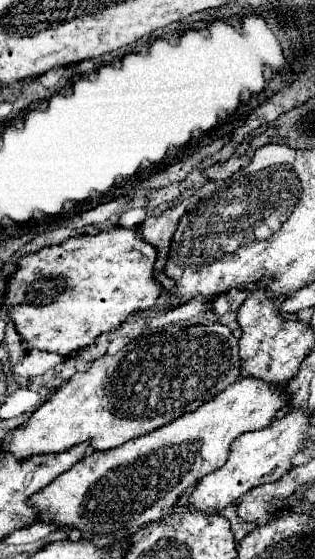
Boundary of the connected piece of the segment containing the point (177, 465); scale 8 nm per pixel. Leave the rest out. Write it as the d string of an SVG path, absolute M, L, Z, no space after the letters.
M243 377L235 381L235 385L229 385L223 393L213 397L213 401L201 405L195 413L187 413L187 417L179 417L169 425L163 425L143 437L135 437L111 451L93 451L85 459L77 461L67 473L61 473L61 477L47 485L47 489L35 493L29 503L43 513L43 517L39 517L41 521L51 519L55 525L71 525L81 533L93 535L119 533L159 521L171 513L177 497L189 485L193 485L203 475L221 469L227 463L231 443L239 435L263 429L277 417L283 417L289 397L291 395L285 391L285 385L269 385L267 381L259 381L257 377Z

